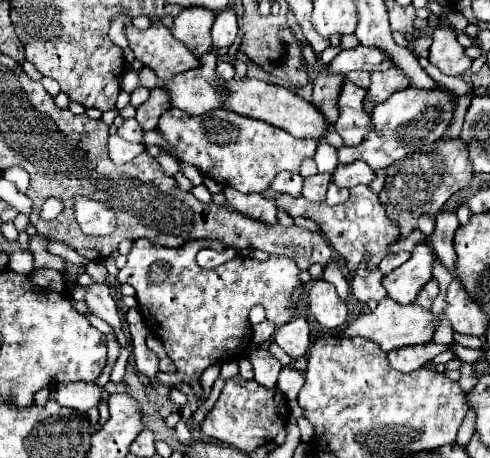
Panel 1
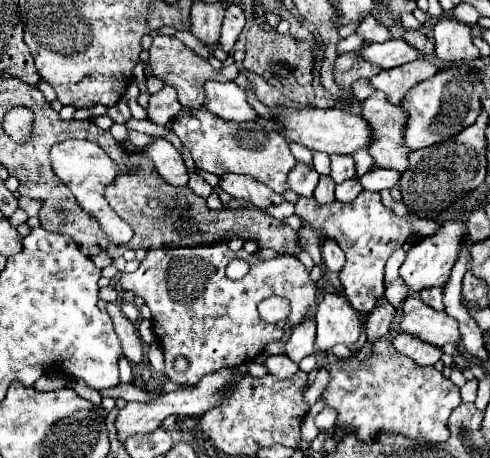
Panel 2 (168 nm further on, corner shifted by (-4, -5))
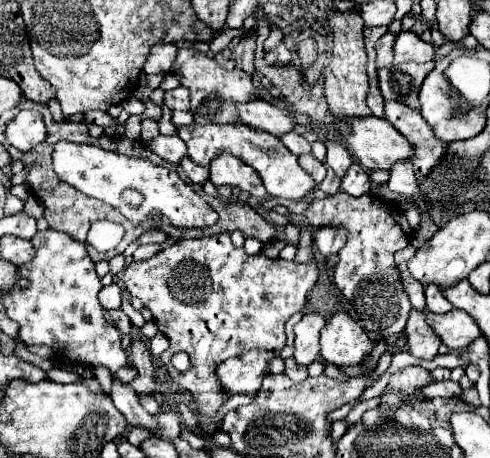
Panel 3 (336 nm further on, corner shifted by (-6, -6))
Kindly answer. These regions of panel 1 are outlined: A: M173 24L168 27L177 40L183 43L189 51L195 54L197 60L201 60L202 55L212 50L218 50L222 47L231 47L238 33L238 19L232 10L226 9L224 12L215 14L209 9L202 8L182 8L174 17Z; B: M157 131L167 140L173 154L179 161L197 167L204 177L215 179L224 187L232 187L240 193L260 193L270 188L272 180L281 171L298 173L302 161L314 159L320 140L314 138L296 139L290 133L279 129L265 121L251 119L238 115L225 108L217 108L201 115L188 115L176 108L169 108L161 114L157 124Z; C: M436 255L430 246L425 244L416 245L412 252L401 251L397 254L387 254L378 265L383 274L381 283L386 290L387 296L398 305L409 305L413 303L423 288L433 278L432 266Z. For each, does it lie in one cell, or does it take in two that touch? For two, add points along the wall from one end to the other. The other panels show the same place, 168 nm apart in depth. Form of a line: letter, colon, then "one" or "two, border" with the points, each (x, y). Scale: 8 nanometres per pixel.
A: two, border (216, 14), (210, 28), (211, 45), (214, 49)
B: one
C: two, border (410, 252), (409, 257), (404, 262), (383, 275)

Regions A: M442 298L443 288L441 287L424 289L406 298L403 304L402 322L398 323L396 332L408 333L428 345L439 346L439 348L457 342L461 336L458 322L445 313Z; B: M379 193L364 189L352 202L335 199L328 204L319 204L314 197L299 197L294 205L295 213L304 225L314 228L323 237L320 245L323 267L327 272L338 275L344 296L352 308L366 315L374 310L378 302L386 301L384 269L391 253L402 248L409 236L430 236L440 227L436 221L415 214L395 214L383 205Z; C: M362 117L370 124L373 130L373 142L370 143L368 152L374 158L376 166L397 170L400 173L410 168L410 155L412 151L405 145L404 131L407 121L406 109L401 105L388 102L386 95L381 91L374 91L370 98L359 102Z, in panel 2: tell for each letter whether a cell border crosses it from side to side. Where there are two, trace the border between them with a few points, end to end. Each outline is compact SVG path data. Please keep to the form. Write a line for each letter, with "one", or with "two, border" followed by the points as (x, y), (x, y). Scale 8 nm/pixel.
A: two, border (414, 295), (427, 305), (443, 311)
B: two, border (323, 238), (330, 236), (344, 253), (345, 261), (337, 274)
C: one

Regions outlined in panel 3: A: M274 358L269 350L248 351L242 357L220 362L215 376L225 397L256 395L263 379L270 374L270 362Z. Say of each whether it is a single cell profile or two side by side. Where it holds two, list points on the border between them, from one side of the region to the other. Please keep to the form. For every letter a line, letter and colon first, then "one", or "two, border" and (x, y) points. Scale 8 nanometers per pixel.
A: one

